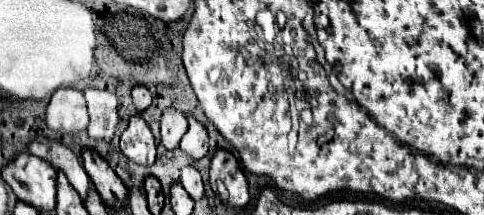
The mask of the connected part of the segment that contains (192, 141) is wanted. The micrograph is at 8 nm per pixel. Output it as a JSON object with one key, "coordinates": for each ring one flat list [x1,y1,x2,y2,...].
{"coordinates":[[186,114,188,116,188,132,184,134,182,142,180,142,180,148,190,154,194,160,200,160,208,154,208,130,204,124,200,124,192,114]]}

